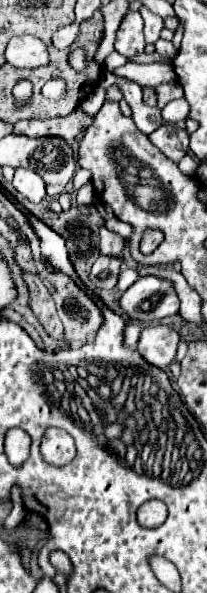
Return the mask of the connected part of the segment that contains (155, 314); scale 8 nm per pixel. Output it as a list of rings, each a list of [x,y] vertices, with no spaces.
[[[141,276],[119,300],[121,308],[135,320],[161,320],[179,312],[179,298],[169,280],[159,276]]]

